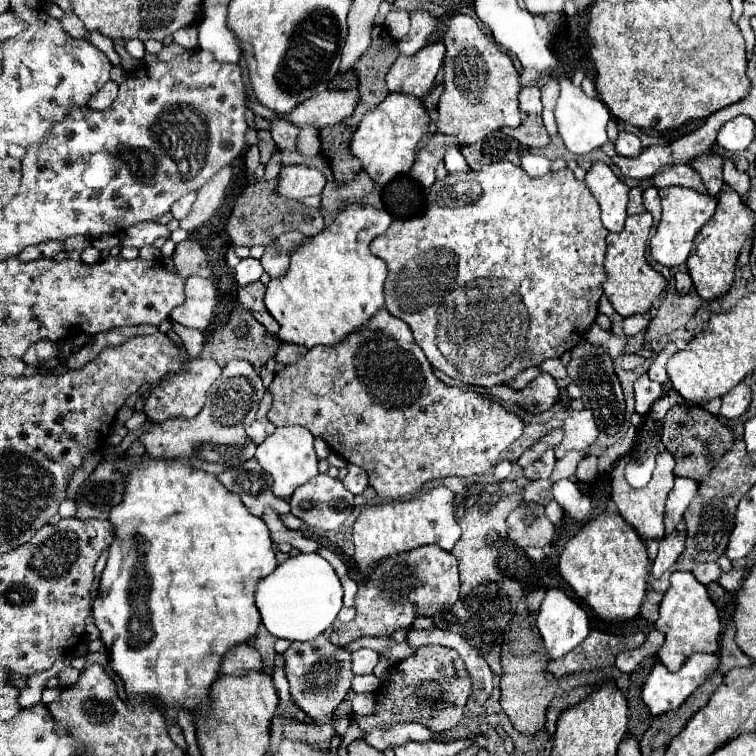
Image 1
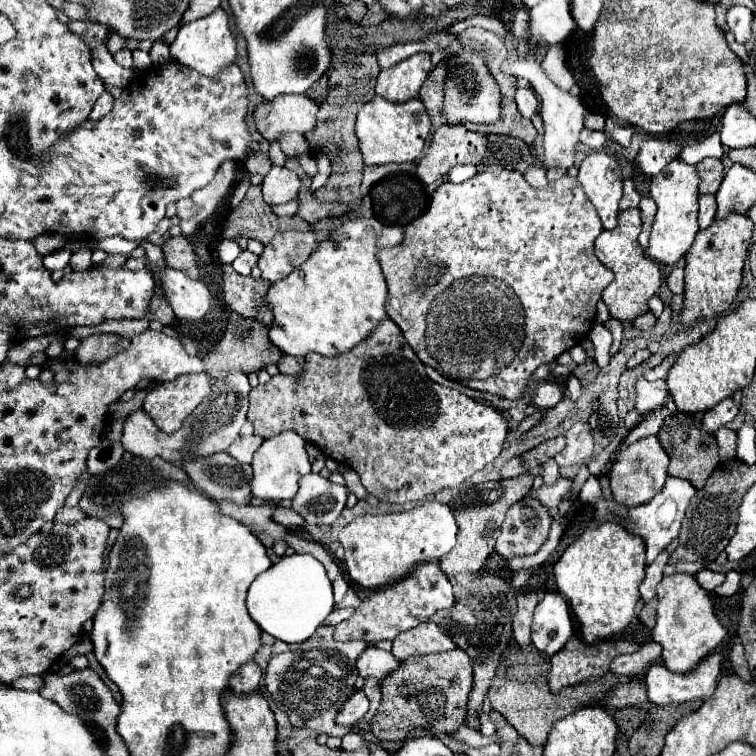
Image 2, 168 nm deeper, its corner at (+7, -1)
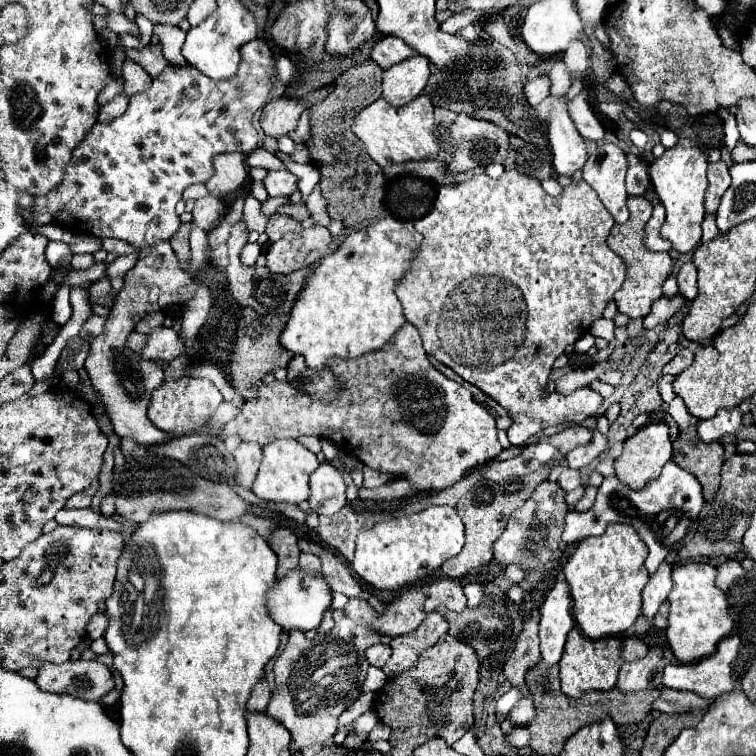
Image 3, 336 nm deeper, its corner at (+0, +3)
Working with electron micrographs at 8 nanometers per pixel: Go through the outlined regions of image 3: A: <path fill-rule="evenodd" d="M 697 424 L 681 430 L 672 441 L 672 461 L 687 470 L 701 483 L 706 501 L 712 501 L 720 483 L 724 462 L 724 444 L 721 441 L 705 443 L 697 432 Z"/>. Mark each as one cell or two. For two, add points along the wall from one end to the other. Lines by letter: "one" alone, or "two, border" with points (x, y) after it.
A: one

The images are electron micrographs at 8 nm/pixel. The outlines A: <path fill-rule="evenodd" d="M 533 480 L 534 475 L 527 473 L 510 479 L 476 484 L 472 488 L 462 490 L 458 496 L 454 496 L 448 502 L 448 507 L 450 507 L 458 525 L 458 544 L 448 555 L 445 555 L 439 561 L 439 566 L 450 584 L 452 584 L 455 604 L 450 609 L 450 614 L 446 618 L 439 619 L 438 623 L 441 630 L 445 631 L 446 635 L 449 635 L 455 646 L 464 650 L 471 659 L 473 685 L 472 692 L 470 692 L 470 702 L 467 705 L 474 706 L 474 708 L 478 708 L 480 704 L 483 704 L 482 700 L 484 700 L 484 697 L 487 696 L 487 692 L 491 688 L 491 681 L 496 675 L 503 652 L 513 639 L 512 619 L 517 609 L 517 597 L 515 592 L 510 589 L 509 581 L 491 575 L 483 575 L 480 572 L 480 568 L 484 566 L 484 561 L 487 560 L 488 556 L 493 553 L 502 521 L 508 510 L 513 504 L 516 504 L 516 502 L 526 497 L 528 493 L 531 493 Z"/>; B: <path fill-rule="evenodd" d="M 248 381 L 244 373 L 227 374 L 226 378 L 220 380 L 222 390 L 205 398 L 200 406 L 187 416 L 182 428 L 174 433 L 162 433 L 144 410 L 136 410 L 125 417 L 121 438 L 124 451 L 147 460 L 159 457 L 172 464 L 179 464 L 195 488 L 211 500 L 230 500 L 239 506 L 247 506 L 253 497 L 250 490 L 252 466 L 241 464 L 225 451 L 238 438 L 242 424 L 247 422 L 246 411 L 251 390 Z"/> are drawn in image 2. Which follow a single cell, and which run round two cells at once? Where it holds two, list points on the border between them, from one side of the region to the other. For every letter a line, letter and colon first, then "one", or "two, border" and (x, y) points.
A: one
B: two, border (224, 451), (190, 458), (181, 465)

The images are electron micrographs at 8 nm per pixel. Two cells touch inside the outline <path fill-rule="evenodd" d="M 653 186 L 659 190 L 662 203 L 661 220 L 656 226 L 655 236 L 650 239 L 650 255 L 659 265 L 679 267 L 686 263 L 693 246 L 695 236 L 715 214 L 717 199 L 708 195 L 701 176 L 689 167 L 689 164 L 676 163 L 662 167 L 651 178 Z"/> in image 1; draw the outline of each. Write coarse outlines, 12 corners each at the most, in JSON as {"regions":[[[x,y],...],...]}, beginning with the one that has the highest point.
{"regions":[[[689,164],[662,167],[651,181],[658,190],[682,186],[707,194]],[[659,189],[661,220],[650,239],[659,265],[686,263],[717,199]]]}

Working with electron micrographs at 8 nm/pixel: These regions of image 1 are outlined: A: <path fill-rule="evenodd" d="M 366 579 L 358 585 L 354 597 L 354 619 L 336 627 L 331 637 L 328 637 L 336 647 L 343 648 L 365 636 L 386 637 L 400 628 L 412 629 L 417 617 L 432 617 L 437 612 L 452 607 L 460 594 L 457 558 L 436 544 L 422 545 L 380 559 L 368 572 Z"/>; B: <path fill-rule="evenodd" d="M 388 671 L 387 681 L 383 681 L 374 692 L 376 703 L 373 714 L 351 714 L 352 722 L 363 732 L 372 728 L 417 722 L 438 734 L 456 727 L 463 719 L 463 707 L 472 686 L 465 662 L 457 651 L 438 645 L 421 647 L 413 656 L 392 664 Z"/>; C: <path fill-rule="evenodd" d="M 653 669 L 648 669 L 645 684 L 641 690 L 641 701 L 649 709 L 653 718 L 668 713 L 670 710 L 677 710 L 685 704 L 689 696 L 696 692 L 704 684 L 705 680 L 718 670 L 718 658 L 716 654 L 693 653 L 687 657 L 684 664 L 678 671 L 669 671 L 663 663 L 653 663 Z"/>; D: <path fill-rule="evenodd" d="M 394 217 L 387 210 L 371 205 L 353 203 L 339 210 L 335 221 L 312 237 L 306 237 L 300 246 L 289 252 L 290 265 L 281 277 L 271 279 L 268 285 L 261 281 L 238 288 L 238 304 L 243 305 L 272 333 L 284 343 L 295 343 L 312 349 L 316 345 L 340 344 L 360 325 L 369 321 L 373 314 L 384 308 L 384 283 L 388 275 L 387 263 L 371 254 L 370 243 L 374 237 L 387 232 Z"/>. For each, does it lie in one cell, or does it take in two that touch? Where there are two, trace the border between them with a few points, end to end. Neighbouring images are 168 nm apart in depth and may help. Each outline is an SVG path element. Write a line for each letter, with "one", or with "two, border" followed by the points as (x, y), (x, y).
A: one
B: one
C: one
D: two, border (266, 286), (263, 301), (266, 310), (279, 326), (276, 336)

